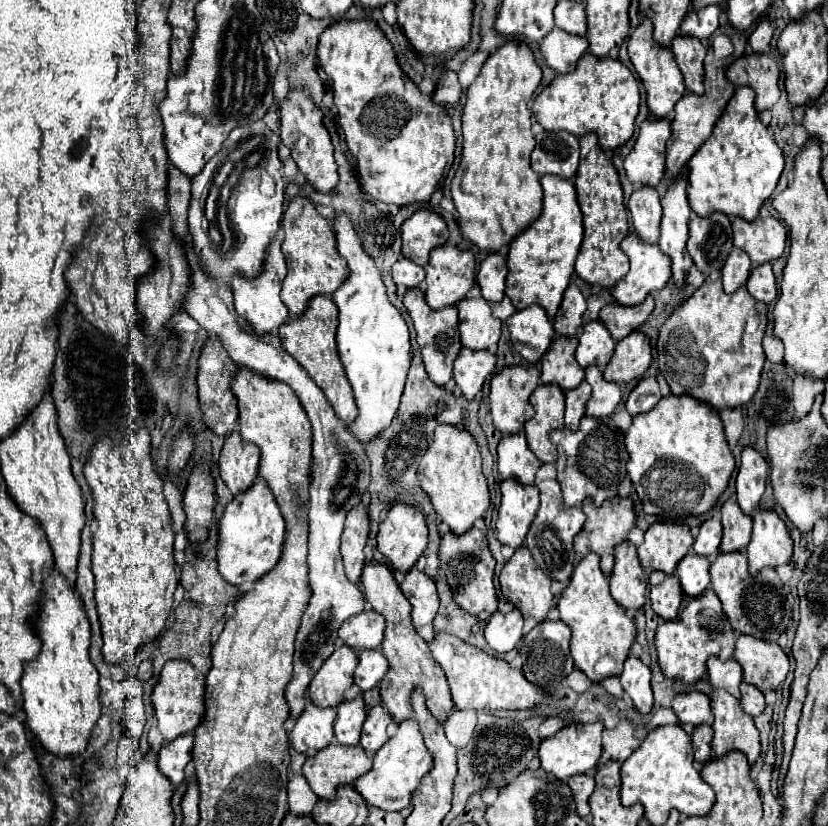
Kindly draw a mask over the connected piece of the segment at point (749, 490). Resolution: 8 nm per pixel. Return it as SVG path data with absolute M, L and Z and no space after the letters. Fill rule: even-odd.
M746 446L742 450L740 470L736 476L738 504L746 514L750 514L752 508L760 502L766 488L766 476L768 476L768 460L752 446Z

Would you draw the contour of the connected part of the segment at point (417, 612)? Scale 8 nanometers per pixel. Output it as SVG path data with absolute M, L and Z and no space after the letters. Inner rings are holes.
M412 568L404 582L400 584L402 592L412 604L412 620L416 628L422 628L426 624L434 622L434 616L438 612L438 594L436 584L430 576L420 572L418 568Z

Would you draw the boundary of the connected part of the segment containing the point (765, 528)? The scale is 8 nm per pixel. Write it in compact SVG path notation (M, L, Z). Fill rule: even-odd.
M762 510L754 516L752 540L748 544L748 564L750 574L756 576L764 566L788 564L792 558L794 540L788 526L774 510Z

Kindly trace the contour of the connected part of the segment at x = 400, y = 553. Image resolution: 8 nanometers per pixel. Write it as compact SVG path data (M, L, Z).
M404 502L394 504L388 510L388 516L380 522L376 540L378 540L380 554L390 562L390 566L394 570L400 570L406 574L416 564L416 560L424 554L424 550L428 546L428 526L426 526L422 510L418 506L410 506Z

